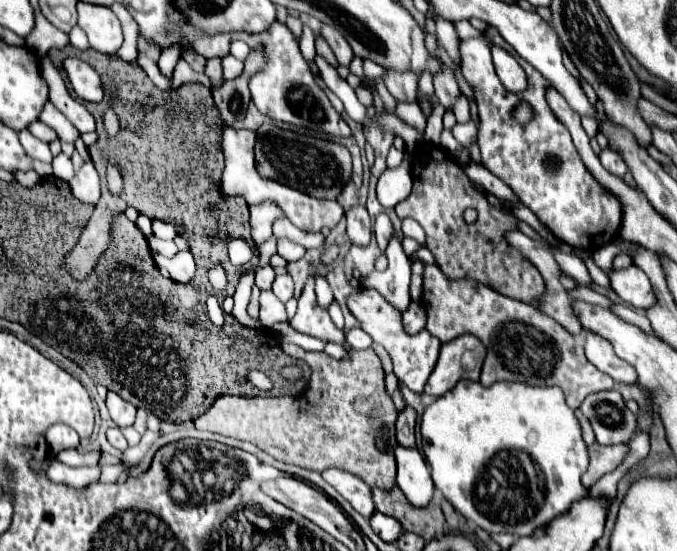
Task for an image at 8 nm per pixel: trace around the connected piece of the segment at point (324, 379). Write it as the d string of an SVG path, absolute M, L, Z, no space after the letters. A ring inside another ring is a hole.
M283 343L281 348L287 355L304 359L312 367L304 393L298 397L220 395L214 405L194 421L196 429L250 441L284 463L312 471L340 467L362 477L370 487L392 489L396 477L394 449L398 447L398 409L386 391L386 373L374 349L348 349L346 359L332 359L291 343Z

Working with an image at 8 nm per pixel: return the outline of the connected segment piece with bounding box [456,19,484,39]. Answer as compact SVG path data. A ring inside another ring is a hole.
M458 21L456 23L456 29L458 29L458 35L462 37L462 39L466 39L466 37L482 37L484 35L483 31L476 31L472 25L470 25L470 21Z

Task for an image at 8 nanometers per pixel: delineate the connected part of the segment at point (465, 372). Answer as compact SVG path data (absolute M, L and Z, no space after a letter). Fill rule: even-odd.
M460 335L440 349L438 363L426 383L428 395L444 395L460 379L478 381L486 357L486 345L476 335Z

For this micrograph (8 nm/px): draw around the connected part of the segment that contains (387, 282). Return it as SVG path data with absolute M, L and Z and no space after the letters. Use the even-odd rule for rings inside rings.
M394 233L390 237L388 249L388 269L383 272L372 271L362 279L363 285L380 291L396 309L406 311L410 303L410 257L404 253L402 241Z

